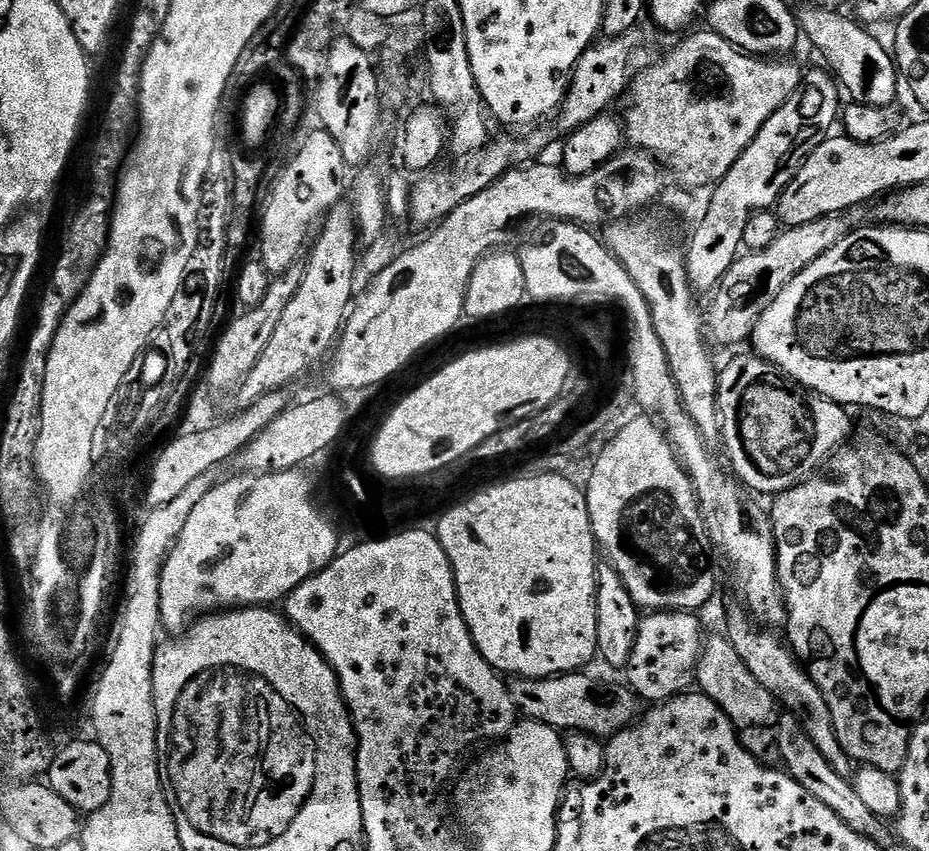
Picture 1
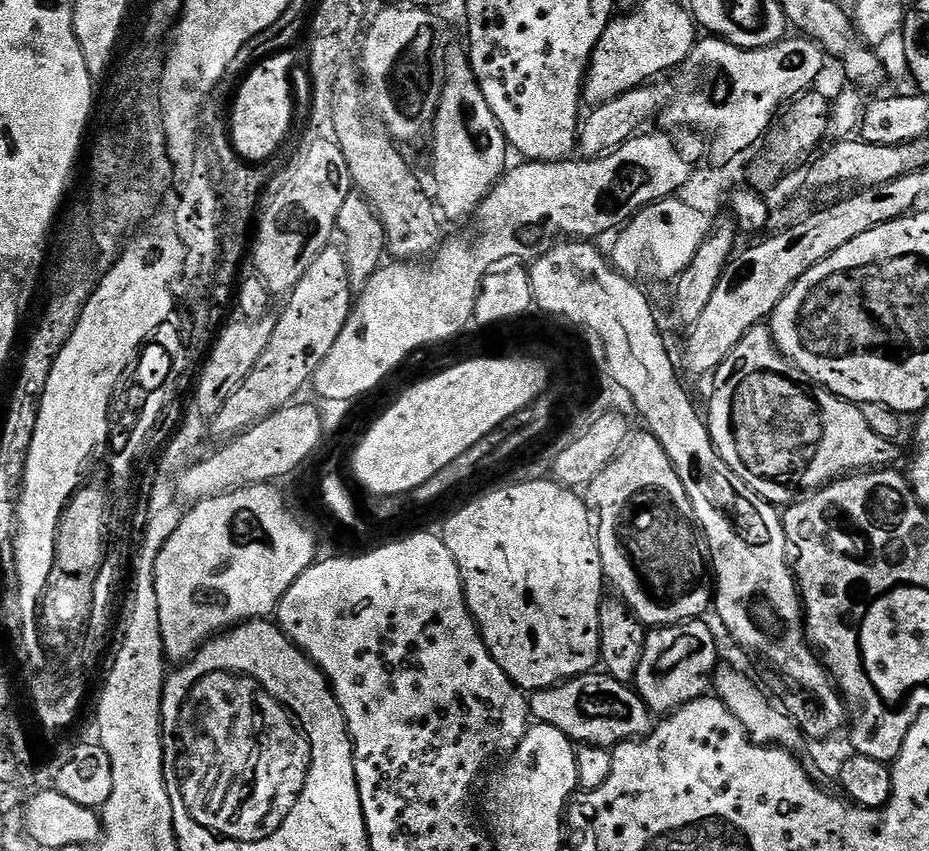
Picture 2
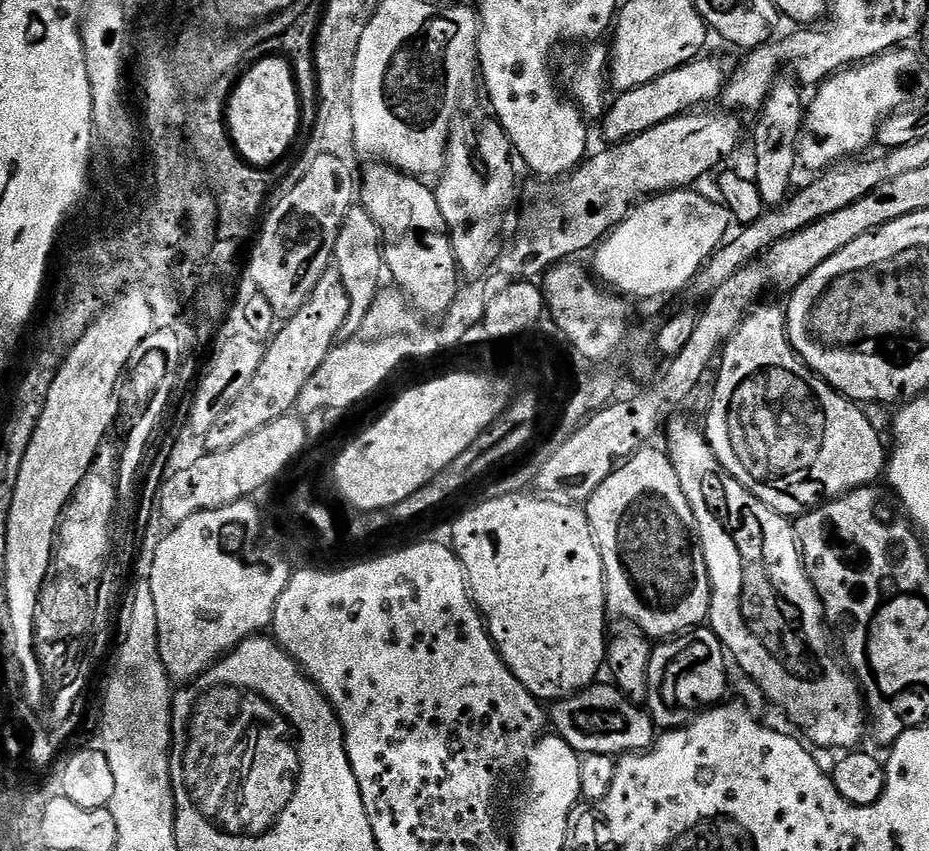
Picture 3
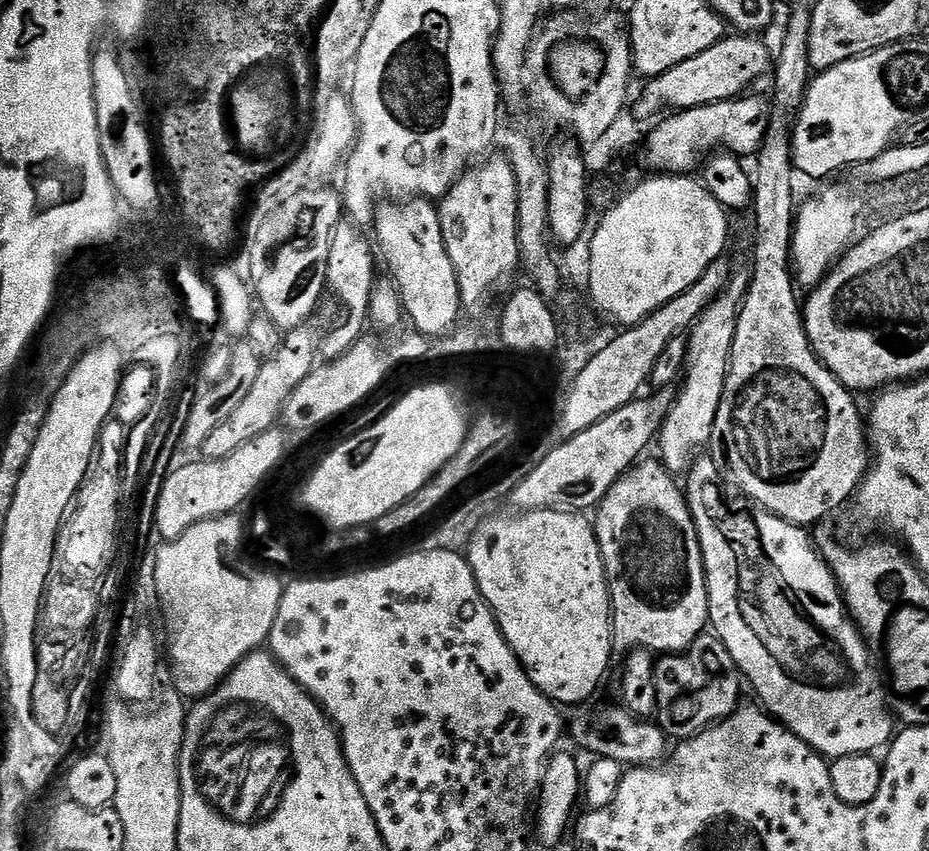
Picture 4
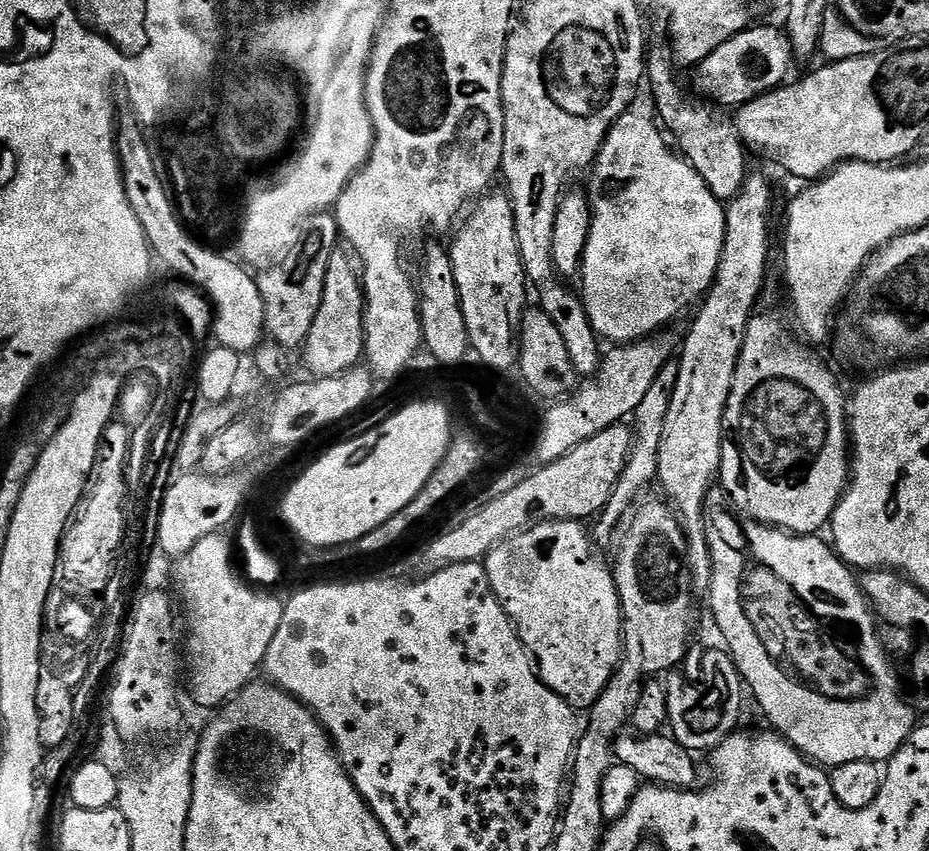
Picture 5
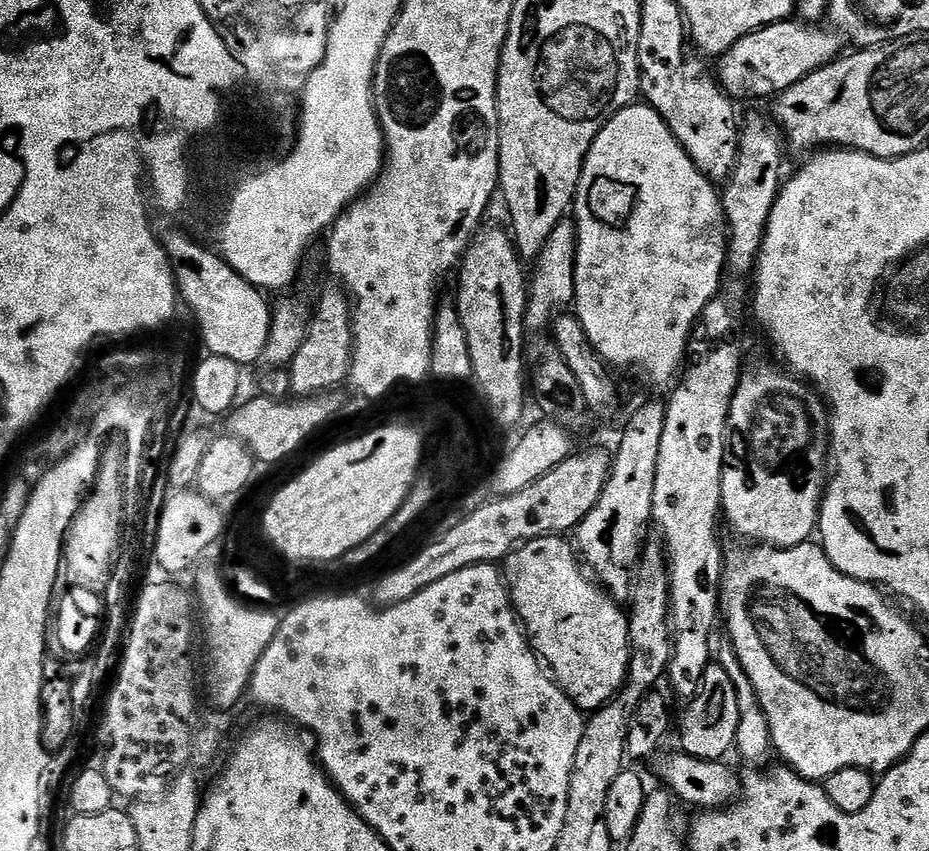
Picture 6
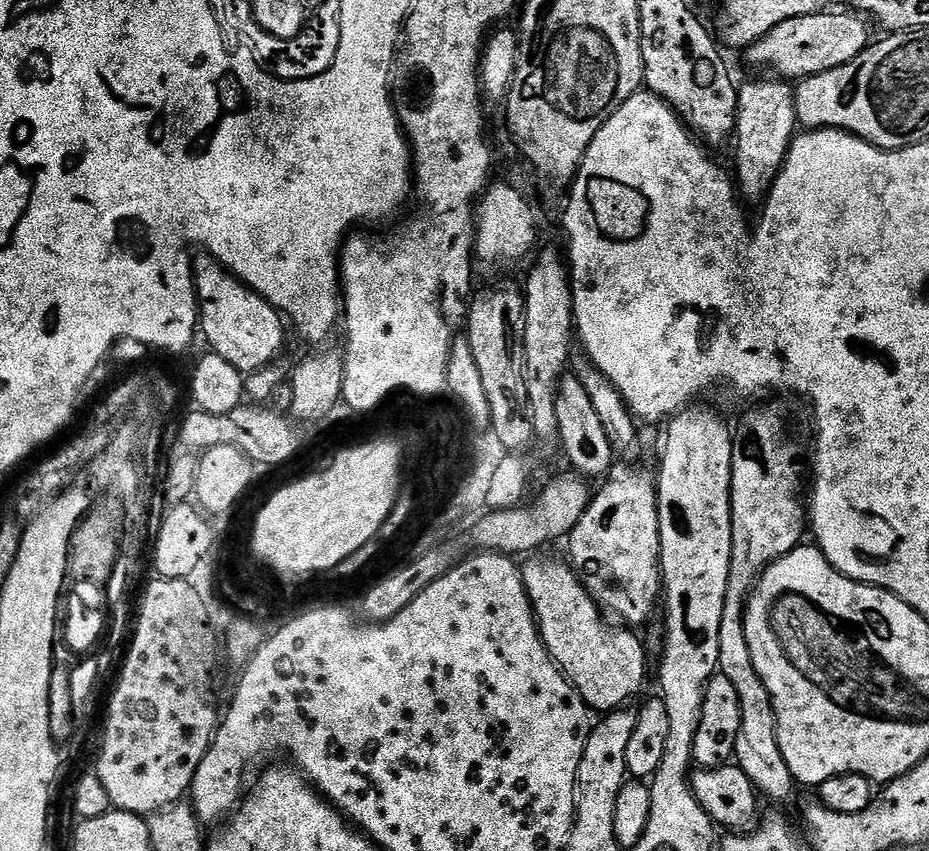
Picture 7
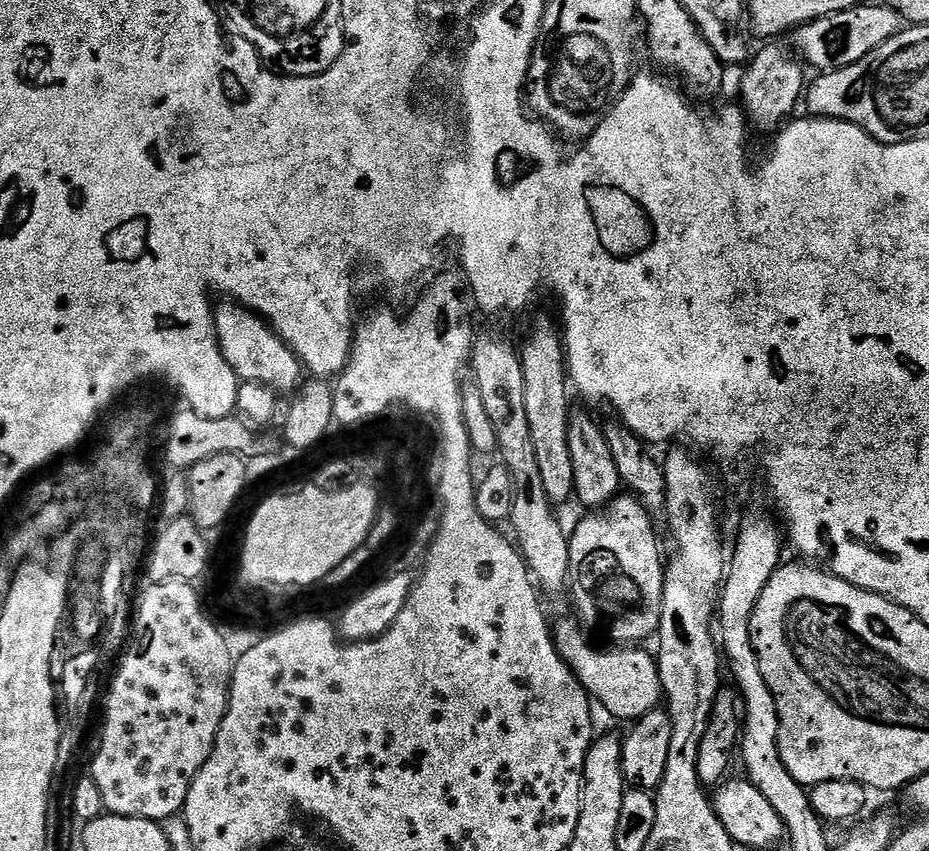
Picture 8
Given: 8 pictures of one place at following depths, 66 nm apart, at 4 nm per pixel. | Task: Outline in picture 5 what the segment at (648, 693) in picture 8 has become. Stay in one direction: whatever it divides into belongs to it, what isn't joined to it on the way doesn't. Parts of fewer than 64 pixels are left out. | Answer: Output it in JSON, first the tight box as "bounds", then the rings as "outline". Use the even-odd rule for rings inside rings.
{"bounds":[482,520,622,710],"outline":[[[541,520],[495,544],[482,561],[492,593],[512,619],[520,641],[535,661],[540,681],[573,710],[592,707],[602,690],[606,690],[622,655],[622,617],[616,579],[607,563],[596,560],[592,553],[593,537],[584,527],[578,520]]]}

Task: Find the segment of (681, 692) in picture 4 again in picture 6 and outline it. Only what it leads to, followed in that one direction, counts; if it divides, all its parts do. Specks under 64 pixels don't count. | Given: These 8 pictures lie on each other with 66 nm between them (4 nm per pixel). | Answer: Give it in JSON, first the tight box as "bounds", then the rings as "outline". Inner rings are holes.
{"bounds":[679,662,738,760],"outline":[[[718,662],[709,663],[700,683],[700,690],[691,697],[688,709],[684,712],[684,729],[680,732],[679,747],[690,756],[700,760],[724,760],[727,752],[733,751],[738,734],[738,694],[734,690],[734,682],[730,682],[730,674]]]}

